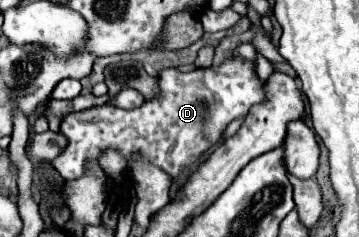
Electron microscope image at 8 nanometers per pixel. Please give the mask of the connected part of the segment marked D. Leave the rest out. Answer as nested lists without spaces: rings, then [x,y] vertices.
[[[236,56],[226,58],[220,66],[196,68],[190,72],[168,68],[160,72],[158,82],[160,94],[156,100],[146,100],[140,108],[122,110],[102,104],[62,116],[60,132],[70,144],[56,160],[52,160],[60,176],[76,180],[84,174],[84,160],[98,160],[100,152],[106,148],[118,148],[126,160],[132,154],[142,152],[144,160],[176,178],[184,166],[190,166],[200,154],[220,142],[224,128],[232,120],[244,118],[254,104],[264,102],[264,82],[256,74],[256,64]]]

